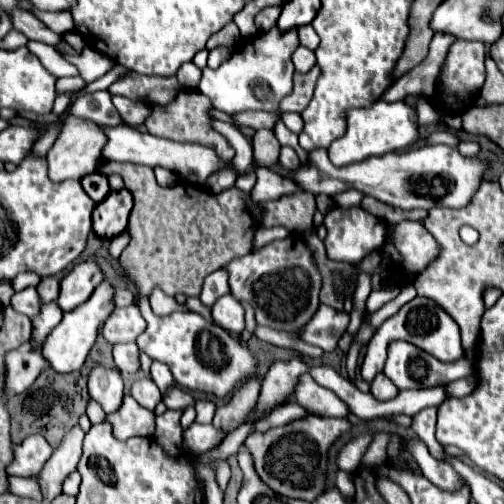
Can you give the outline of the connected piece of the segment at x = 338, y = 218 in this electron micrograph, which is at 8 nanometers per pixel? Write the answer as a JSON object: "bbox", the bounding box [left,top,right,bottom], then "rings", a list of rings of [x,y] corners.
{"bbox":[324,206,388,264],"rings":[[[334,206],[326,214],[324,224],[328,228],[328,236],[324,240],[324,246],[326,246],[328,258],[332,258],[332,260],[358,264],[366,254],[370,254],[372,250],[378,250],[378,248],[382,248],[386,244],[386,236],[388,236],[386,222],[382,222],[380,218],[364,212],[360,206],[354,206],[354,208]]]}

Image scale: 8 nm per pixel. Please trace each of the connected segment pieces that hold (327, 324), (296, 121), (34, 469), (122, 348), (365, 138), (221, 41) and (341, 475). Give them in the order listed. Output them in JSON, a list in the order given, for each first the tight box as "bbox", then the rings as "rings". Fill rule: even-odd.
[{"bbox":[302,304,350,352],"rings":[[[320,304],[314,318],[304,326],[302,340],[322,348],[324,352],[334,352],[338,346],[338,340],[348,328],[348,322],[350,322],[348,312],[334,310],[328,304]]]},{"bbox":[282,112,304,134],"rings":[[[286,112],[286,114],[282,114],[282,120],[284,120],[284,124],[286,124],[292,132],[296,132],[296,134],[302,132],[304,122],[302,122],[302,116],[300,116],[300,114],[290,114],[290,112]]]},{"bbox":[8,434,52,476],"rings":[[[32,434],[14,448],[14,462],[8,466],[8,476],[36,476],[52,456],[52,446],[40,434]]]},{"bbox":[114,342,140,372],"rings":[[[136,342],[132,344],[116,344],[114,346],[114,362],[120,372],[138,372],[140,370],[140,350]]]},{"bbox":[328,100,420,166],"rings":[[[404,100],[400,102],[376,102],[372,108],[360,108],[348,112],[348,130],[342,138],[334,140],[328,148],[330,160],[334,166],[346,166],[354,162],[362,162],[370,156],[388,154],[394,150],[408,148],[420,138],[418,112]]]},{"bbox":[206,22,240,50],"rings":[[[228,22],[220,32],[216,32],[216,34],[210,36],[206,48],[208,48],[208,50],[212,50],[212,48],[216,48],[216,46],[228,46],[228,48],[230,48],[230,46],[234,46],[234,42],[238,40],[238,36],[240,36],[240,32],[238,32],[236,24],[234,24],[234,22]]]},{"bbox":[334,472,354,498],"rings":[[[338,472],[334,484],[336,484],[336,488],[338,488],[344,496],[348,496],[348,498],[354,496],[354,484],[352,484],[352,478],[350,478],[348,472]]]}]

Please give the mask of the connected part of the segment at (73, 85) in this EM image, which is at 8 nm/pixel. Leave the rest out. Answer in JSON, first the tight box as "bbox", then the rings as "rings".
{"bbox":[56,76,86,94],"rings":[[[81,76],[59,78],[56,82],[56,94],[77,91],[86,86]]]}

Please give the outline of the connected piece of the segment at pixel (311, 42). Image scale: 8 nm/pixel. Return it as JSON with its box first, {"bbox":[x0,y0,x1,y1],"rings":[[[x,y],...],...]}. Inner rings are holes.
{"bbox":[298,24,320,50],"rings":[[[310,24],[304,26],[304,28],[298,28],[298,34],[300,34],[300,44],[302,44],[302,46],[306,46],[306,48],[310,48],[310,50],[316,50],[316,48],[318,48],[320,38],[318,38],[318,34],[314,32],[314,28],[312,28]]]}

